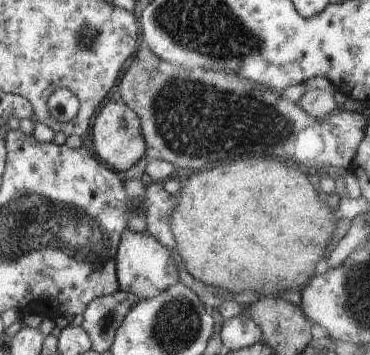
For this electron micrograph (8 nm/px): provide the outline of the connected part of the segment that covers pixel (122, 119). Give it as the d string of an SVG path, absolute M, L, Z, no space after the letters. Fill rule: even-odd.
M108 101L91 126L95 156L109 168L125 172L146 155L147 145L140 127L140 118L123 101Z

